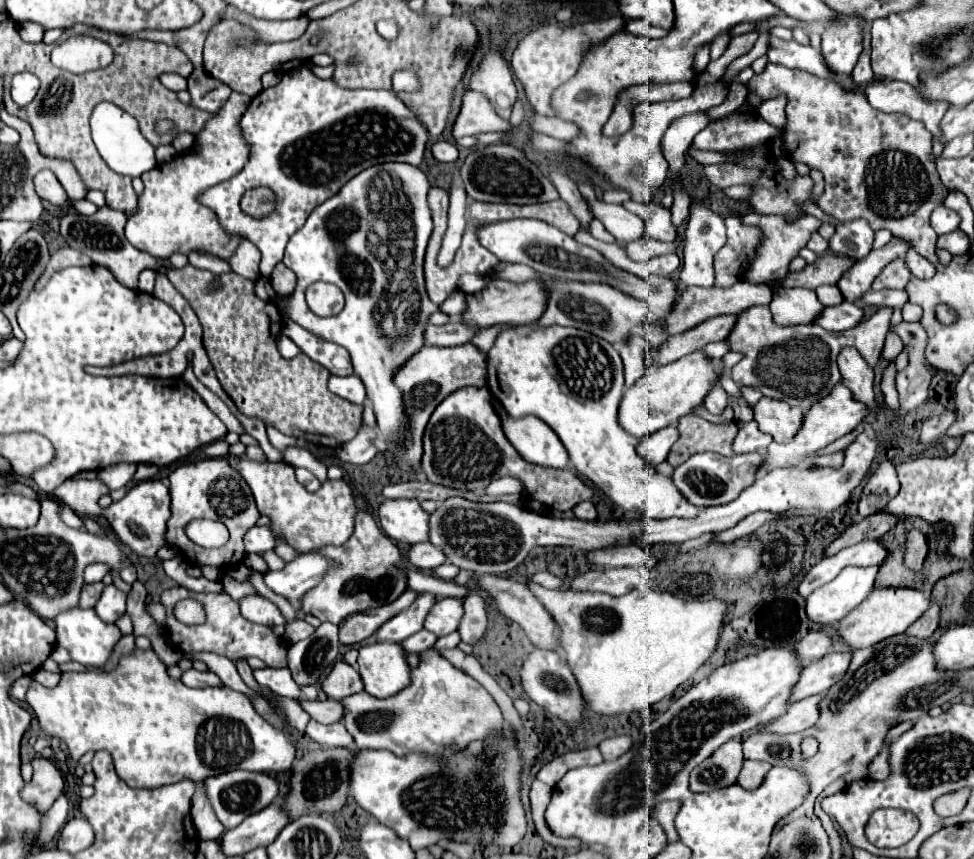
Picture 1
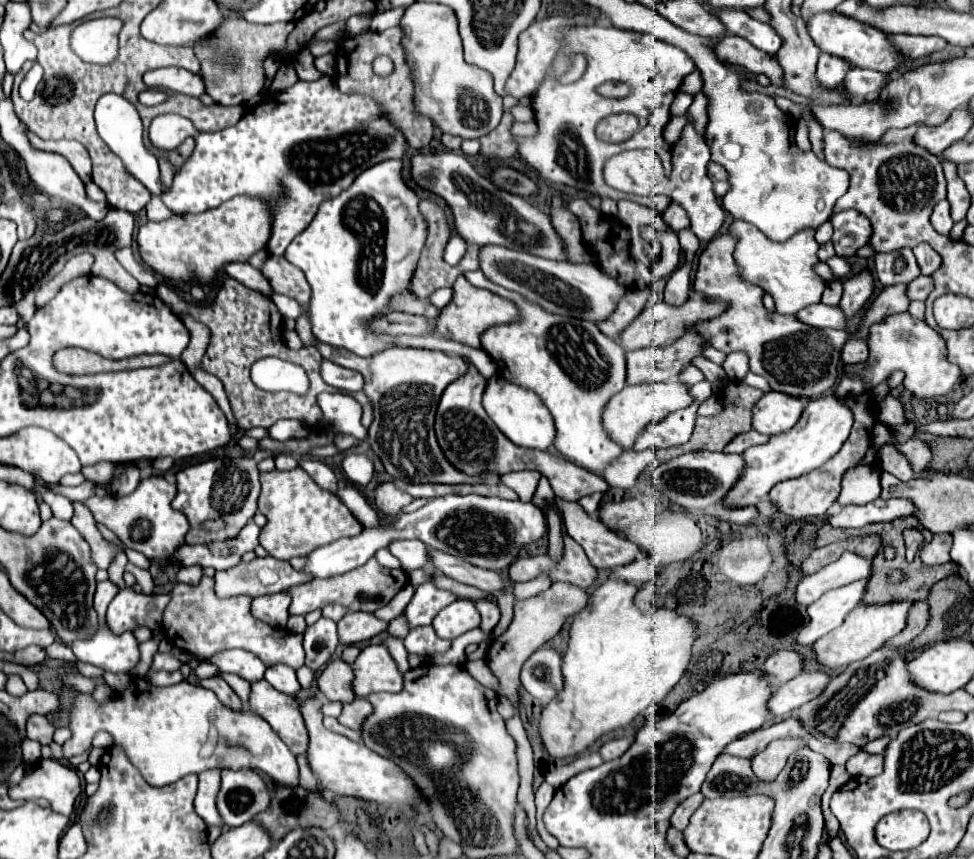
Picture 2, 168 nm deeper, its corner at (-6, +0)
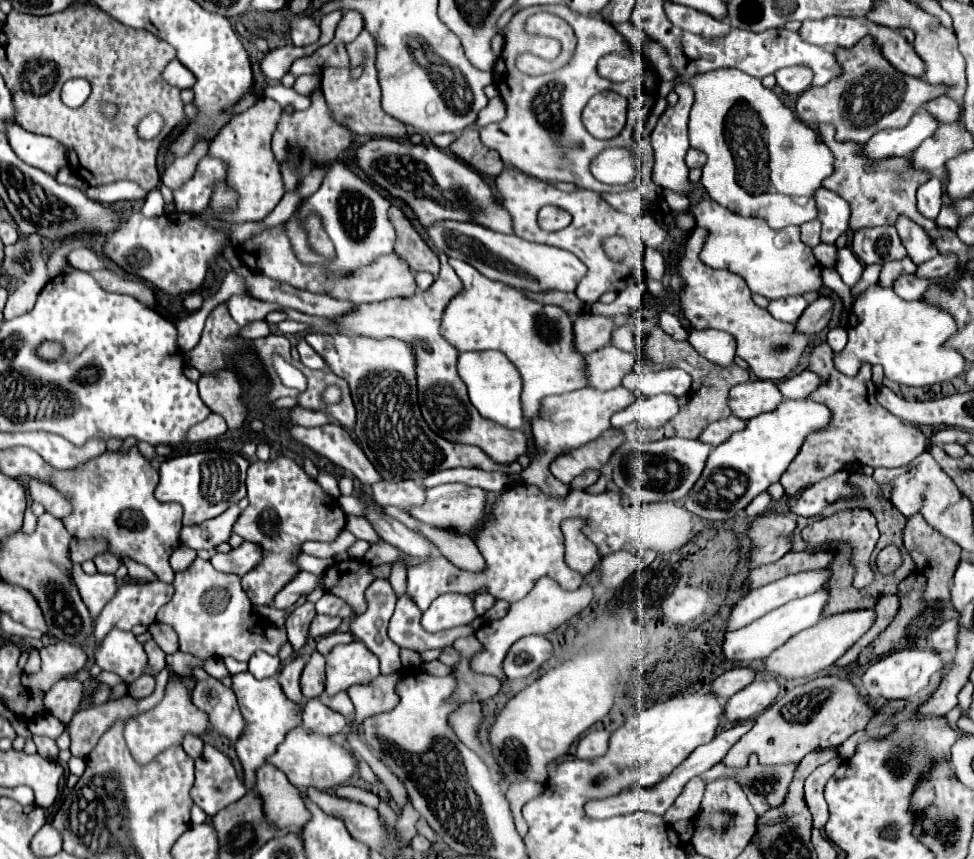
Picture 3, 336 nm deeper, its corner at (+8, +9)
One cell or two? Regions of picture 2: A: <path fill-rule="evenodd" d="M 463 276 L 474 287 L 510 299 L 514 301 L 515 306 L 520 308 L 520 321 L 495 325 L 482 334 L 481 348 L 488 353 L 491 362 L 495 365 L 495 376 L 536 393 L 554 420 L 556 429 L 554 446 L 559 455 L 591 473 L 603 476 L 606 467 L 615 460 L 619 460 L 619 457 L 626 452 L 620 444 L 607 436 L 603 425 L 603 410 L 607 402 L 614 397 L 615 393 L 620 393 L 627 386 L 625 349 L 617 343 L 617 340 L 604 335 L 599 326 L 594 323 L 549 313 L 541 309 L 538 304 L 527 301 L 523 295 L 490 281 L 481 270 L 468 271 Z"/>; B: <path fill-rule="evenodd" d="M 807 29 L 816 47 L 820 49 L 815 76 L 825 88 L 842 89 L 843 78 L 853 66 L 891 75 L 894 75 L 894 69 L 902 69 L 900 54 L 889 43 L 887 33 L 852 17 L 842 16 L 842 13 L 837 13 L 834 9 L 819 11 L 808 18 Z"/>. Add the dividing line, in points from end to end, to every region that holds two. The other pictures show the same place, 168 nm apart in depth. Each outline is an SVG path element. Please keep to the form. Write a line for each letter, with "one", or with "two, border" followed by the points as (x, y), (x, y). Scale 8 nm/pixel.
A: one
B: two, border (820, 52), (829, 52), (839, 56), (852, 66)

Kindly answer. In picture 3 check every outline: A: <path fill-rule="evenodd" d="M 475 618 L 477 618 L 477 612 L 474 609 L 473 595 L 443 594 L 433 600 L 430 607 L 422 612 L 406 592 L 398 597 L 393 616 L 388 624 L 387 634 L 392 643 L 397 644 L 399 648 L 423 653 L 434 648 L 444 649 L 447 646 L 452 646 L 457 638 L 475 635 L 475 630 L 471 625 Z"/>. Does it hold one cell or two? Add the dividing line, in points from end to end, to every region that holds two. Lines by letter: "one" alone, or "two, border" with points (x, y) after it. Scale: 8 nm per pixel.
A: two, border (422, 612), (420, 614), (420, 624), (430, 632), (441, 631), (463, 624), (470, 625)

